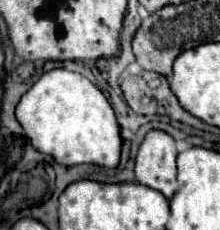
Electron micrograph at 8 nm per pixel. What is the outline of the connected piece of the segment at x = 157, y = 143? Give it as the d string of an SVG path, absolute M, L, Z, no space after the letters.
M149 130L143 138L135 158L135 178L139 184L159 190L171 198L177 186L177 146L171 134L163 130Z

